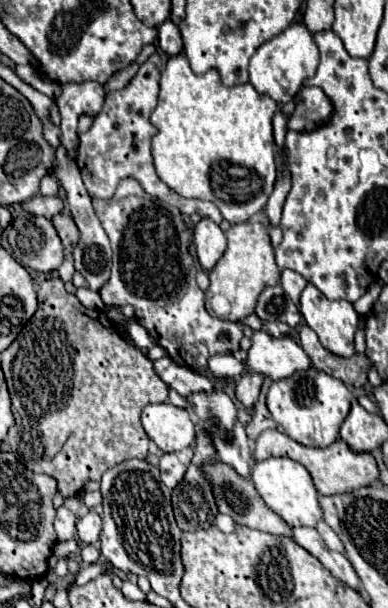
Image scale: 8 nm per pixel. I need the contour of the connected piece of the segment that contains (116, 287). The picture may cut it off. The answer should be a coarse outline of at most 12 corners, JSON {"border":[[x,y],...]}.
{"border":[[125,178],[93,200],[113,248],[105,304],[207,372],[243,324],[205,310],[181,212]]}

